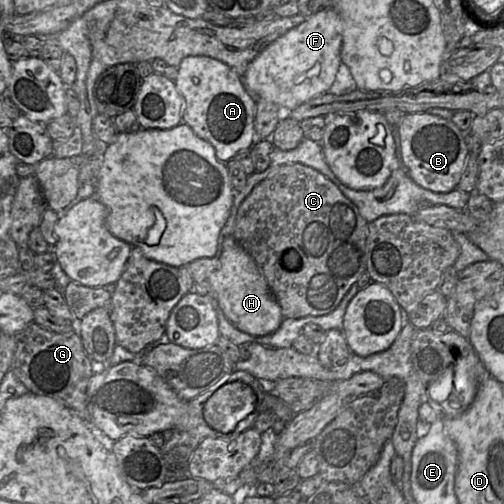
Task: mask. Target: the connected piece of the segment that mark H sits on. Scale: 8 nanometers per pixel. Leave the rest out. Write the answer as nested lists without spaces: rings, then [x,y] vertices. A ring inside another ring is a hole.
[[[233,235],[225,237],[216,268],[207,280],[211,286],[211,297],[217,300],[225,316],[242,331],[262,336],[276,331],[281,325],[284,319],[281,307],[272,295],[262,271]]]

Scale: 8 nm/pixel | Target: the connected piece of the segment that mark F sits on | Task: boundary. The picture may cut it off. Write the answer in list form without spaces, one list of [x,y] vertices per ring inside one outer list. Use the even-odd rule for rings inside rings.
[[[321,8],[268,44],[247,66],[243,84],[249,93],[291,111],[327,93],[341,64],[342,22],[333,8]]]

